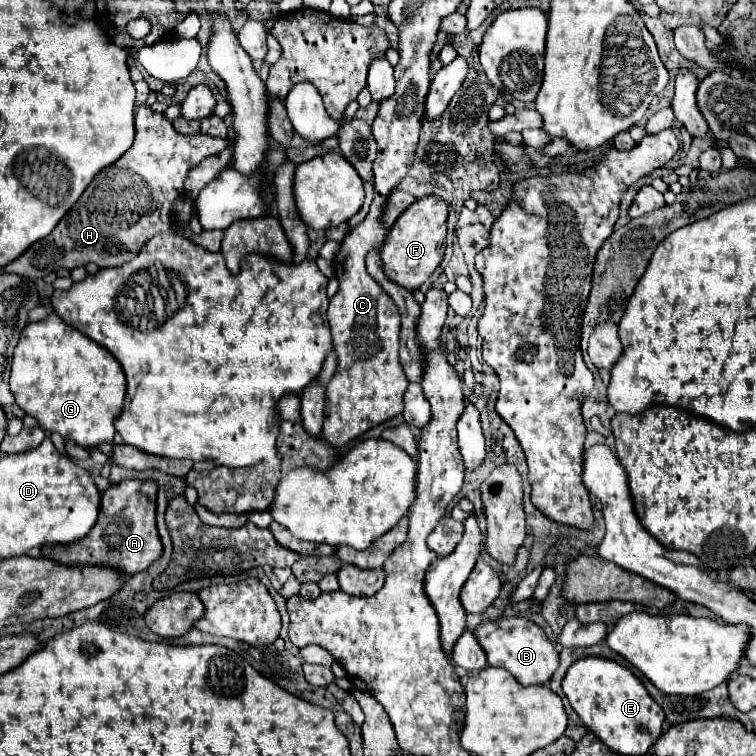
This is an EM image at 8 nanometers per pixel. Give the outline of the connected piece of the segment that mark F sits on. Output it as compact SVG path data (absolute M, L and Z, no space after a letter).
M426 195L418 201L414 201L392 225L388 231L380 257L384 263L384 273L390 281L398 283L400 287L414 291L418 289L440 265L446 249L446 219L448 219L448 205L436 197Z

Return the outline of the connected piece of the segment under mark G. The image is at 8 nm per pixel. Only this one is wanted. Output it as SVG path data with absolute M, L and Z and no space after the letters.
M54 311L38 323L26 325L26 329L20 333L20 341L14 349L12 357L12 375L10 375L10 391L16 399L16 405L30 417L38 421L38 425L44 431L60 433L66 439L78 443L80 447L98 447L104 441L112 441L116 435L116 429L112 421L116 419L116 413L120 411L120 405L124 403L124 373L120 365L116 365L116 359L104 349L102 345L96 345L90 337L84 337L74 327L68 327Z

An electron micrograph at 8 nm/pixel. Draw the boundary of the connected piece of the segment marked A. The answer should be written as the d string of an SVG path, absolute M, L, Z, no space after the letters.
M122 481L102 493L100 515L92 531L72 545L50 545L46 557L60 565L104 565L114 567L132 577L148 569L162 555L162 541L156 529L156 483L154 481Z

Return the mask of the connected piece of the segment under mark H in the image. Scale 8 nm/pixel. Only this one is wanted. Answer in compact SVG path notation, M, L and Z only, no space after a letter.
M142 105L136 113L134 145L92 179L76 205L48 237L30 245L18 259L4 265L2 271L38 279L60 267L74 269L88 263L116 267L134 259L150 237L172 231L170 205L184 193L182 183L186 173L208 155L224 151L226 143L226 139L202 133L182 135L162 113Z

